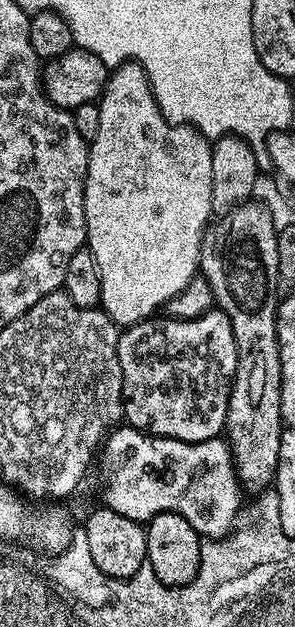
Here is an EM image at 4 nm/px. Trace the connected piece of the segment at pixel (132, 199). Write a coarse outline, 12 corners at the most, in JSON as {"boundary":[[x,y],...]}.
{"boundary":[[139,63],[84,178],[100,307],[153,318],[198,273],[212,143]]}

